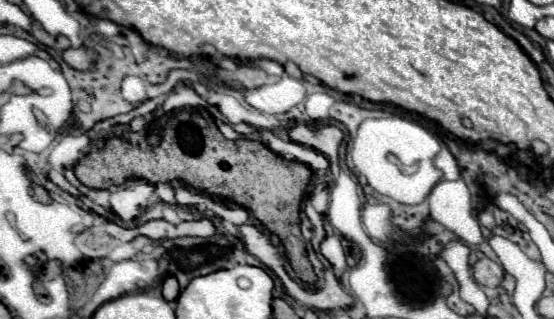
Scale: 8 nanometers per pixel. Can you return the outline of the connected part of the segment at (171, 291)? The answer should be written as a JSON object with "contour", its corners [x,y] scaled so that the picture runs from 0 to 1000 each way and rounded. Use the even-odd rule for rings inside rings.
{"contour":[[[303,865],[300,878],[296,878],[296,903],[292,903],[292,922],[296,922],[296,940],[303,940],[303,947],[314,947],[318,934],[321,934],[321,884],[318,884],[318,871],[314,865]]]}

